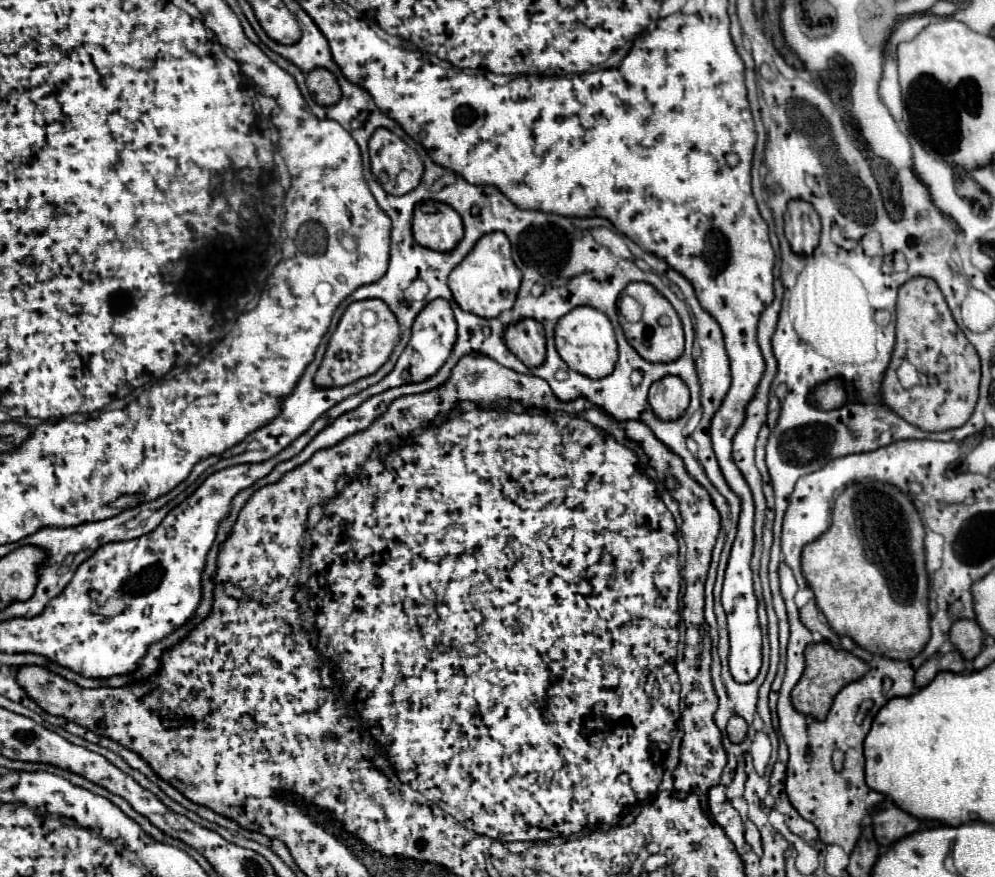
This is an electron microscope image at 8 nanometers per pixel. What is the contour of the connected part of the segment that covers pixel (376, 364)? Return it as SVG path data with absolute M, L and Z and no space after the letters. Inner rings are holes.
M369 298L349 304L339 320L337 330L329 338L327 352L323 356L319 372L315 374L315 384L319 384L319 388L347 386L359 378L375 374L389 360L397 342L399 342L399 322L383 300Z

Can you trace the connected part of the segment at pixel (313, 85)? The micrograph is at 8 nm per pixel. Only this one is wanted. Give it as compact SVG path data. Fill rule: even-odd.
M315 68L307 74L307 88L321 106L333 106L341 100L341 88L327 68Z

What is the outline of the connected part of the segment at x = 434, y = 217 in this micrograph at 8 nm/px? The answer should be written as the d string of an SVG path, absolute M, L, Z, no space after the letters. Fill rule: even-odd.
M435 202L435 208L437 212L433 214L421 212L419 206L415 208L413 236L421 246L429 250L449 252L463 238L463 222L461 216L451 206Z

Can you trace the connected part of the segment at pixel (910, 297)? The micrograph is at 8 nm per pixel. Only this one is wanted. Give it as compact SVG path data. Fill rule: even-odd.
M913 278L899 288L897 296L897 344L883 378L883 402L913 426L925 432L939 432L963 426L979 398L979 356L965 334L957 328L949 306L931 278ZM901 360L909 360L921 374L919 386L905 390L895 370Z

